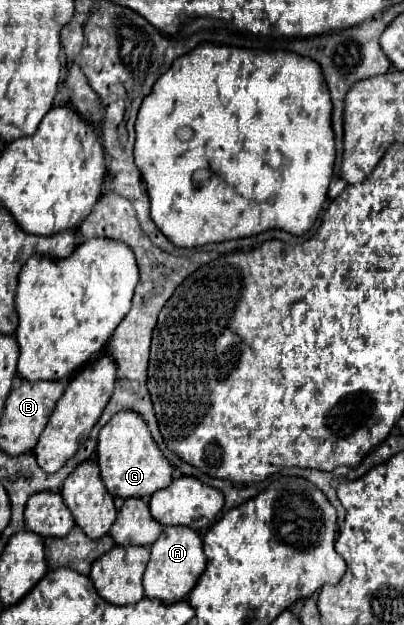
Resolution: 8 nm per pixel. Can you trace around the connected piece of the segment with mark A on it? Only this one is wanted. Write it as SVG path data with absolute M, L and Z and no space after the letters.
M166 526L160 538L152 544L152 556L144 572L144 594L150 600L160 600L162 604L172 604L176 600L186 600L196 586L200 574L206 568L206 556L202 552L202 540L198 532L186 526Z

